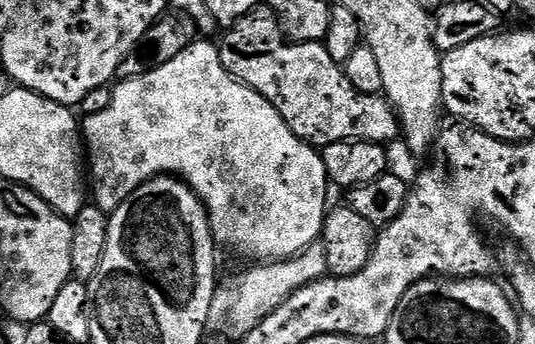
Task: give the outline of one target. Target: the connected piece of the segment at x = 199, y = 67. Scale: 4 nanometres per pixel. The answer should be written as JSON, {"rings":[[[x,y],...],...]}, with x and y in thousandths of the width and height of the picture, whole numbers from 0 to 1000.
{"rings":[[[366,119],[353,122],[348,142],[340,142],[340,154],[333,154],[333,166],[325,166],[325,177],[310,177],[303,189],[284,198],[284,203],[271,212],[271,218],[252,218],[249,230],[224,230],[222,238],[209,253],[209,279],[206,282],[206,305],[198,305],[198,317],[191,317],[191,328],[176,328],[163,337],[153,358],[153,413],[161,430],[161,485],[168,500],[168,567],[176,576],[178,599],[187,602],[204,619],[217,613],[221,596],[228,596],[228,584],[236,584],[236,573],[243,573],[250,561],[250,549],[258,549],[273,526],[280,526],[297,509],[327,509],[344,523],[361,558],[381,587],[381,602],[389,610],[389,640],[396,657],[396,686],[404,692],[406,709],[413,721],[419,718],[426,730],[436,730],[449,753],[473,753],[467,756],[473,767],[501,767],[510,759],[525,759],[548,753],[566,735],[583,706],[593,703],[606,677],[606,628],[617,610],[617,587],[613,590],[613,555],[617,558],[617,535],[613,526],[613,506],[609,503],[609,480],[606,477],[604,448],[593,430],[585,427],[581,416],[566,416],[535,363],[535,352],[520,328],[520,317],[512,317],[512,305],[505,305],[505,294],[497,294],[497,282],[484,276],[475,259],[467,259],[458,241],[447,241],[436,218],[415,189],[415,166],[411,163],[411,140],[402,122],[374,119],[381,125],[366,125]]]}

